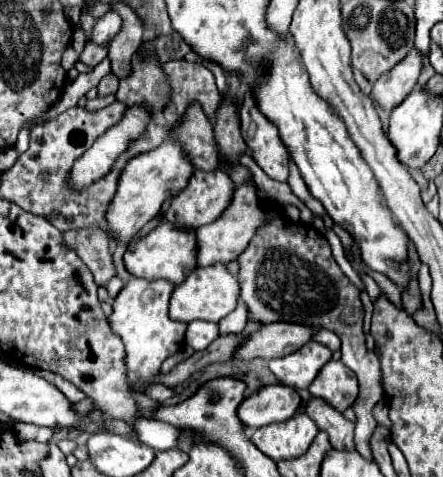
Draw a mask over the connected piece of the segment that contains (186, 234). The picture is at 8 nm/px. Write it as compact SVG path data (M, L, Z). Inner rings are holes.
M163 220L145 238L133 240L133 244L127 246L123 262L125 262L125 270L135 278L167 280L177 286L177 284L185 282L185 276L189 276L189 272L193 272L193 268L195 268L195 264L193 264L193 230L173 226Z

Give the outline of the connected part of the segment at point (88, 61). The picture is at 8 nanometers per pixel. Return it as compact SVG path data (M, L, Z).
M87 42L87 44L85 44L85 50L83 50L83 54L81 54L79 60L81 60L85 66L95 68L105 56L107 56L107 50L105 50L103 46L95 46L95 44Z

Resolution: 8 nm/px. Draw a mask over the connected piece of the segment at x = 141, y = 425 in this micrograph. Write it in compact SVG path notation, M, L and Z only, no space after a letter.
M141 418L137 424L133 424L133 428L137 430L139 438L155 450L169 450L179 446L179 428L173 428L167 422Z

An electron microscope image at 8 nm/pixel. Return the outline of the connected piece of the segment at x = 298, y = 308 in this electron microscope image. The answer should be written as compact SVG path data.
M261 202L261 210L275 216L269 216L269 220L251 238L249 246L237 256L241 300L247 304L251 318L257 318L261 324L279 320L321 324L341 338L341 360L357 374L361 388L359 398L353 404L353 410L357 414L355 446L361 456L373 460L369 440L377 428L377 422L371 410L383 398L383 392L379 382L379 360L375 354L367 352L361 332L363 304L359 300L359 288L351 284L349 278L341 272L341 268L333 260L329 242L325 242L325 236L319 234L311 224L289 222L283 208L279 210L275 204Z

